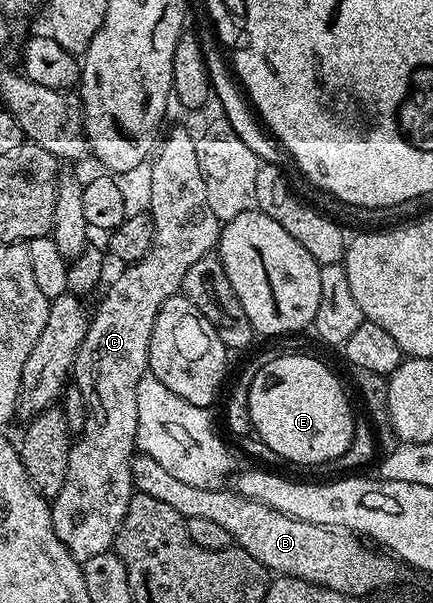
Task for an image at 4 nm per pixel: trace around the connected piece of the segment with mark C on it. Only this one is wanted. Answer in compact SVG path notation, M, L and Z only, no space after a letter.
M172 129L163 134L155 150L152 165L152 182L148 185L148 201L152 204L150 214L154 227L152 246L140 261L125 264L120 274L112 281L112 286L104 293L100 306L94 309L88 322L86 339L76 356L74 385L82 391L86 407L86 423L83 433L75 438L68 456L66 475L62 491L51 498L52 522L58 539L78 562L84 562L94 555L102 555L113 548L116 532L120 530L126 507L134 492L132 483L132 459L137 452L138 435L138 383L149 372L150 335L154 335L154 319L162 311L166 299L180 293L182 275L190 271L190 266L198 259L209 256L217 248L222 223L210 208L206 199L206 183L198 168L196 137L184 129Z

